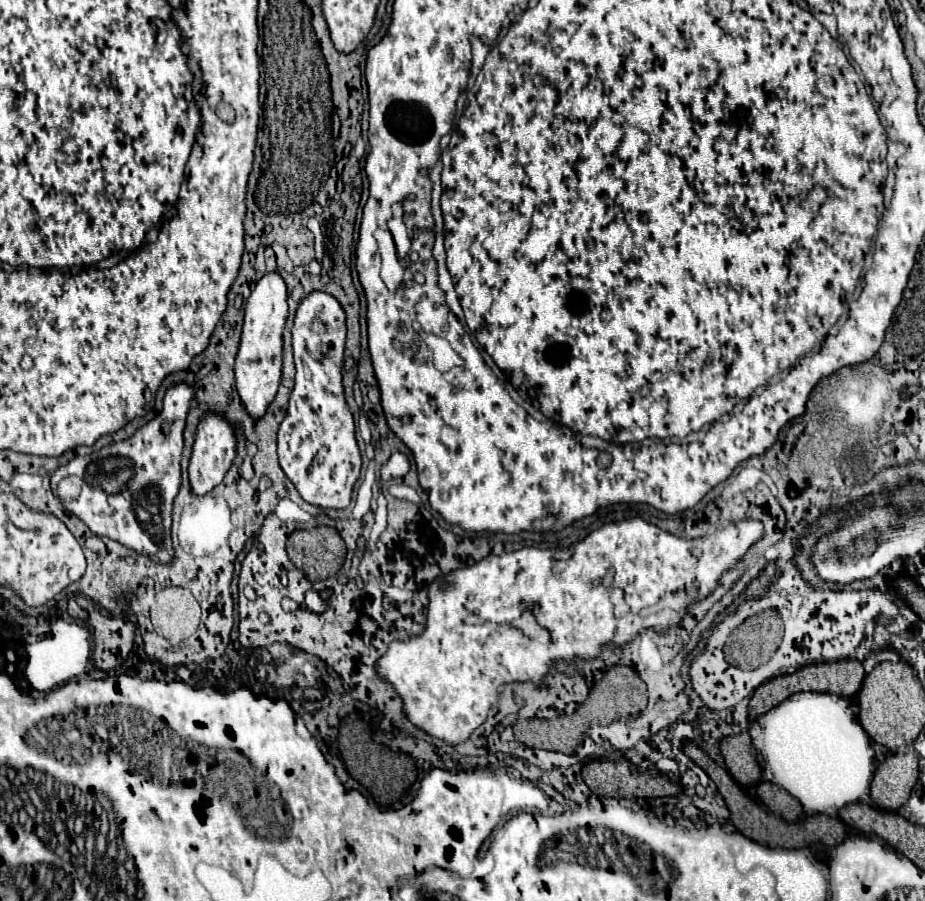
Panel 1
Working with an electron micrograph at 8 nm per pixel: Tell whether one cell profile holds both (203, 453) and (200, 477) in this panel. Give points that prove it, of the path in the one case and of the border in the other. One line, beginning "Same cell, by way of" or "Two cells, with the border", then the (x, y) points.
Same cell, by way of (202, 478)

